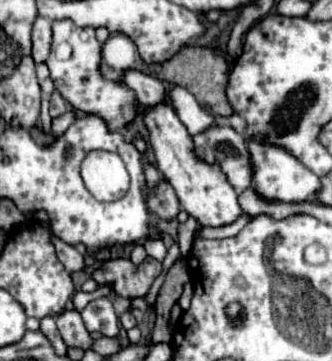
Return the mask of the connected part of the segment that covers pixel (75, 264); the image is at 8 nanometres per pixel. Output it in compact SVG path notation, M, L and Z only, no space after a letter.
M53 237L53 245L57 249L57 257L59 261L65 265L65 269L69 273L75 273L75 271L81 271L85 267L85 261L83 261L83 255L73 247L73 245L67 245L65 241Z

